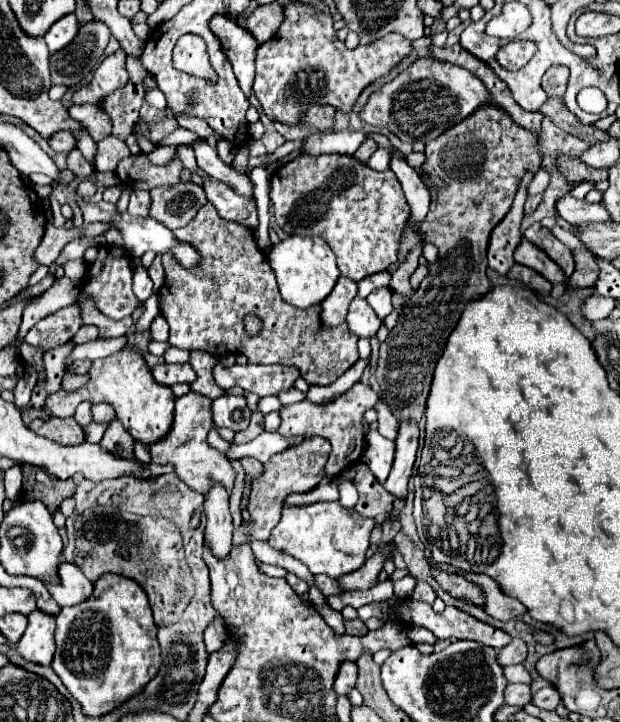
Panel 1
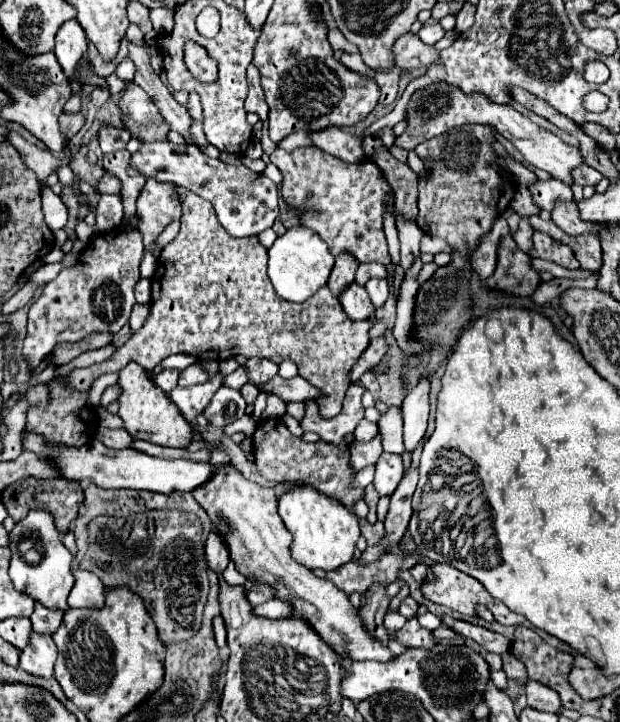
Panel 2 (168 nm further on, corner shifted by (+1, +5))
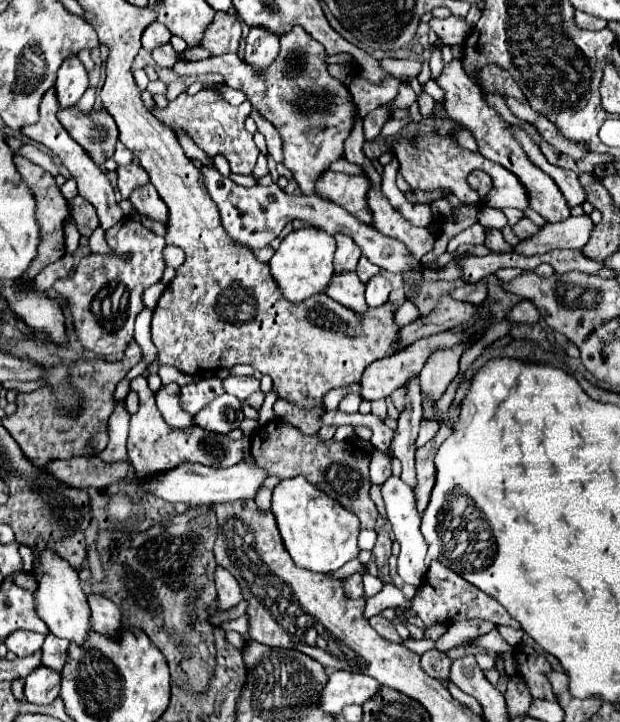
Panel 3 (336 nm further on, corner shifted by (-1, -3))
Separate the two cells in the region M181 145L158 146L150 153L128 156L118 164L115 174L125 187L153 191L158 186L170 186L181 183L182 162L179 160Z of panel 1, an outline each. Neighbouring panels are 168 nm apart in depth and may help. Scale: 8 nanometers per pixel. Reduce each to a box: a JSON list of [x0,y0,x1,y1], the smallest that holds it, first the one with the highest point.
[[147,145,181,166],[115,153,182,191]]

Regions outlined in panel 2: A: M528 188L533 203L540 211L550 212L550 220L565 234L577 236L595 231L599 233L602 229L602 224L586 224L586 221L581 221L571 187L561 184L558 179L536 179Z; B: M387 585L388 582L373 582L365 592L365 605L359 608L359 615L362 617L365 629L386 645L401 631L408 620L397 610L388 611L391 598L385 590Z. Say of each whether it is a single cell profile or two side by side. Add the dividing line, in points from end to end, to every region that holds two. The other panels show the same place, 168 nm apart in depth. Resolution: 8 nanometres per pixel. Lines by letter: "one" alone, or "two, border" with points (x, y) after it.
A: two, border (572, 200), (559, 198), (553, 204), (550, 211)
B: two, border (388, 611), (384, 615), (383, 624), (393, 636)

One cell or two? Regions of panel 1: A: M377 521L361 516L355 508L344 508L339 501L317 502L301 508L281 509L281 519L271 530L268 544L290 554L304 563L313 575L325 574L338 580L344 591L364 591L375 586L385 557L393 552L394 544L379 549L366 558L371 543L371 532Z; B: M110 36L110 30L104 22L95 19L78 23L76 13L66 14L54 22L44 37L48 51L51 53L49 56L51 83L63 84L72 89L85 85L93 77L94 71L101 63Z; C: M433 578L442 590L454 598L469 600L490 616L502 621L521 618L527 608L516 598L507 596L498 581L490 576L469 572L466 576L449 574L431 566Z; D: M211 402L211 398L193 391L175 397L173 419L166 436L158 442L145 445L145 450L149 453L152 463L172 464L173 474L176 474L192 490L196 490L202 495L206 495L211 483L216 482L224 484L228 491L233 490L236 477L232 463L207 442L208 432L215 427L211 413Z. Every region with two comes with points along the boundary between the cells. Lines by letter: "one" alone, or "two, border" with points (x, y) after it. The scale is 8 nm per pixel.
A: two, border (367, 559), (358, 569), (346, 573), (337, 579)
B: two, border (79, 23), (72, 39), (66, 45), (51, 53)
C: two, border (463, 576), (469, 581), (473, 581), (483, 591), (485, 596), (483, 609)
D: one

